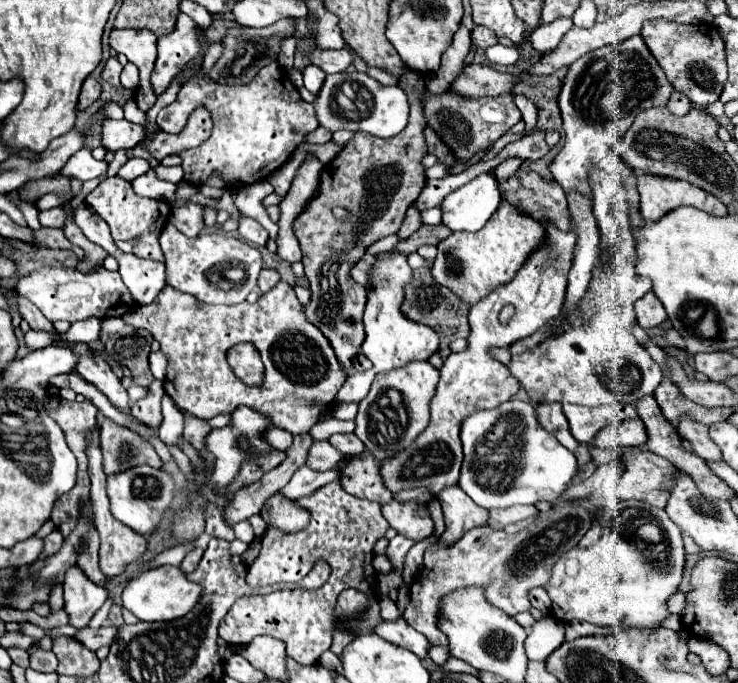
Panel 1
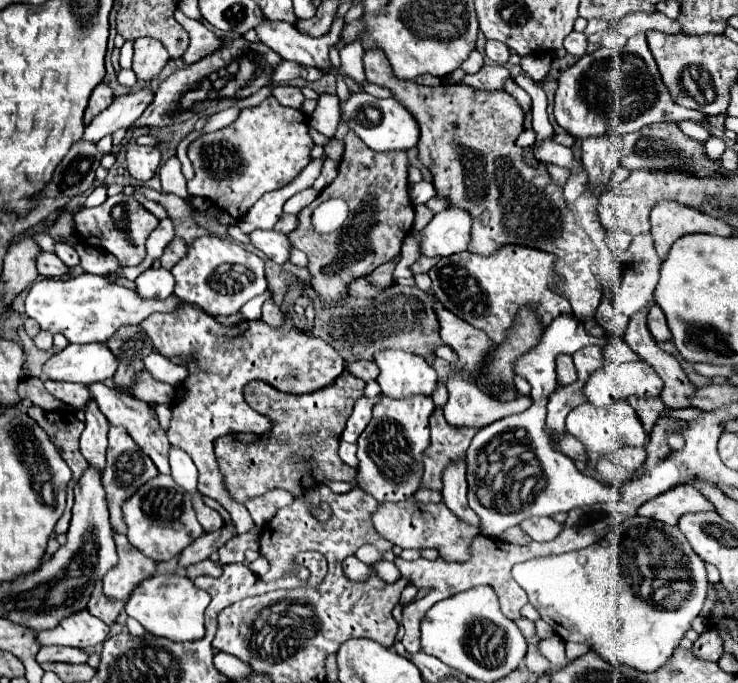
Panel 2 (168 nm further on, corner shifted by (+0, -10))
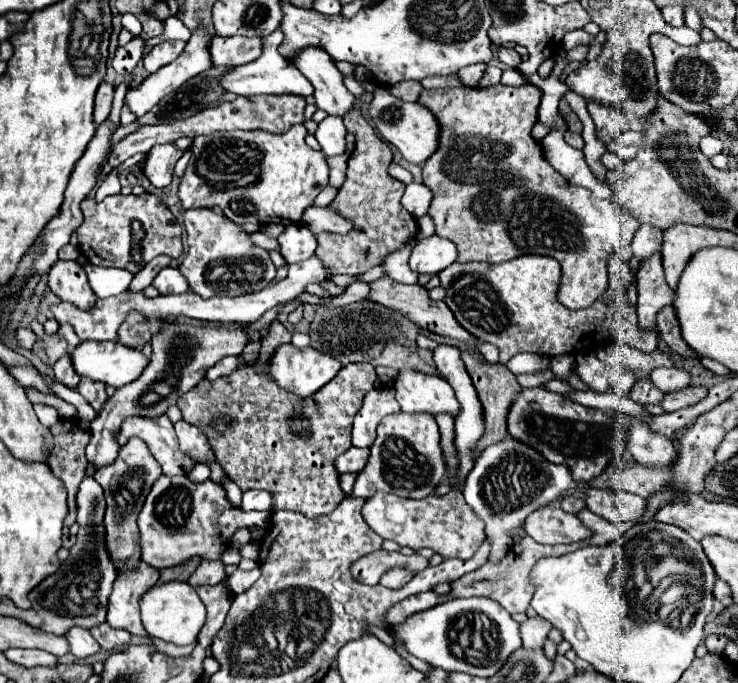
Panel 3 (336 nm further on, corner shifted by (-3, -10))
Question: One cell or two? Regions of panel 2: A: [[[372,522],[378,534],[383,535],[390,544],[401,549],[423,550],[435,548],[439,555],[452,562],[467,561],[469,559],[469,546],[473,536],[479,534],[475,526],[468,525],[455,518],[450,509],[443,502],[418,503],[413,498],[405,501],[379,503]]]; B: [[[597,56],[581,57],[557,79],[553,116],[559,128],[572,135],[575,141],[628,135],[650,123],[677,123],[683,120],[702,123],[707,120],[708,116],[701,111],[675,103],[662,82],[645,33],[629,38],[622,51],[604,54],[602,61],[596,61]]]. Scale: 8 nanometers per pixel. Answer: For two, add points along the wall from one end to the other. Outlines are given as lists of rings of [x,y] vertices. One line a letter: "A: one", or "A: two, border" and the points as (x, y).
A: one
B: one

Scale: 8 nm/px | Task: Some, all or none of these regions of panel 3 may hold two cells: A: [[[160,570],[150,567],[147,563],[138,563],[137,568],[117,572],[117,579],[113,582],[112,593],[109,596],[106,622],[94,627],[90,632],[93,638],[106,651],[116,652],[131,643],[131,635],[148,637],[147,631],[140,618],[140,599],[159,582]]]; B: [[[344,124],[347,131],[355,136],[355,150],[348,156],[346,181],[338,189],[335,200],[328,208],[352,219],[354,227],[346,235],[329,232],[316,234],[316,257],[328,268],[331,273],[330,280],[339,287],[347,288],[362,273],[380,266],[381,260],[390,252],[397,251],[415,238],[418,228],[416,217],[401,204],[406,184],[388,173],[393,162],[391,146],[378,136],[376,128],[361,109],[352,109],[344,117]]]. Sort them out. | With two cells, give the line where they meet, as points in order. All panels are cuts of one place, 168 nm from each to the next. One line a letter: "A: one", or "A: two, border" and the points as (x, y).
A: two, border (105, 622), (113, 629), (124, 629), (131, 634)
B: one

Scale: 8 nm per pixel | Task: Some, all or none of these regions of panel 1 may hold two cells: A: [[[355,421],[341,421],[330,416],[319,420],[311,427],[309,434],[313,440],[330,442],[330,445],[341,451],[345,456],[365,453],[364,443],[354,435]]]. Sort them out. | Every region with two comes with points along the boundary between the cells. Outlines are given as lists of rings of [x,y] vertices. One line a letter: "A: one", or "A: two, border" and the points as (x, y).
A: two, border (353, 432), (334, 433), (327, 440)

